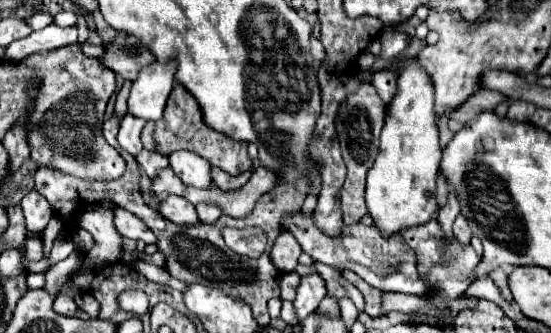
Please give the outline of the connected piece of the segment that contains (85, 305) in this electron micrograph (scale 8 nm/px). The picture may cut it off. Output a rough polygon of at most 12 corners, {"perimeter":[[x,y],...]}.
{"perimeter":[[81,293],[81,305],[89,317],[99,315],[99,303],[93,295]]}

